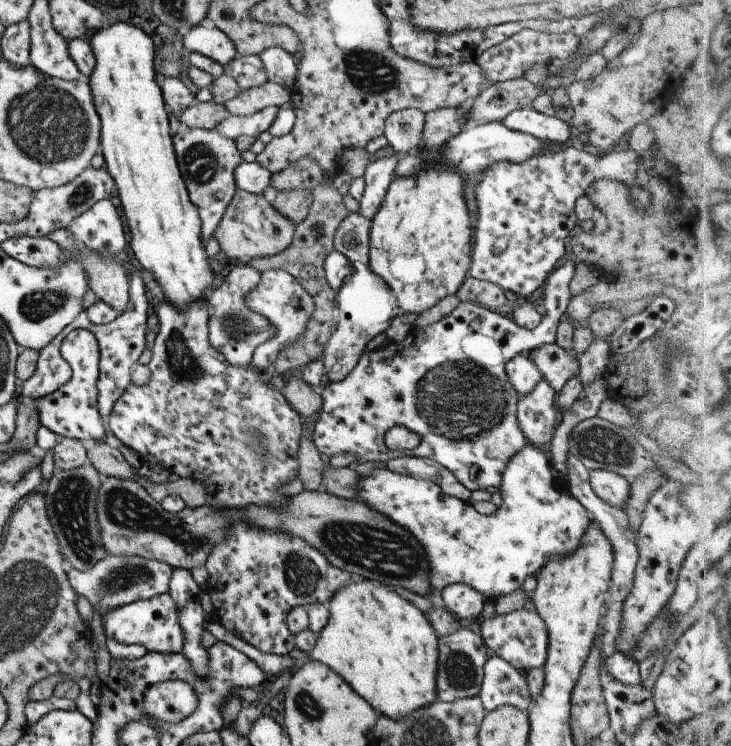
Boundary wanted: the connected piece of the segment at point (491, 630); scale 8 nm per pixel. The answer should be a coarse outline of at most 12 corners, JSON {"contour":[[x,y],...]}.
{"contour":[[536,610],[495,615],[480,634],[520,672],[542,669],[546,624]]}

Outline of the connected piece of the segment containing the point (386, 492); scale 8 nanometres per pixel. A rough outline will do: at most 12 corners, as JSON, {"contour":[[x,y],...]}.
{"contour":[[549,452],[506,464],[488,516],[387,467],[356,498],[412,532],[440,596],[494,603],[592,522]]}

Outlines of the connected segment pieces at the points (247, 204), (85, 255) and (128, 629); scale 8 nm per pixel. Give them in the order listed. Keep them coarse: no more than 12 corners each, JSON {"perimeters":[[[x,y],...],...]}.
{"perimeters":[[[237,190],[213,236],[246,265],[292,244],[296,226]],[[80,250],[90,290],[124,314],[129,268],[116,258]],[[168,593],[106,612],[107,640],[182,653]]]}

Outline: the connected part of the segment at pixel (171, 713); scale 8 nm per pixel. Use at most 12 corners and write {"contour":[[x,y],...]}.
{"contour":[[179,679],[144,692],[144,710],[155,722],[182,722],[196,692]]}

